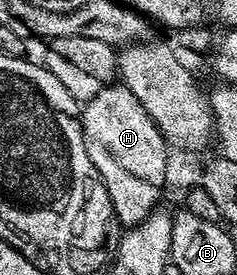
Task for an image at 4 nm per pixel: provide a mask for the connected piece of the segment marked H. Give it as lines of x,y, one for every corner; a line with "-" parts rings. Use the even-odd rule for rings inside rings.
114,83
88,100
80,112
80,123
85,141
85,153
89,153
89,161
93,161
93,169
101,177
105,189
109,193
109,201
115,210
116,220
124,228
136,227
145,217
160,206
159,197
164,194
165,167
169,144
157,129
156,123
141,106
141,101
129,92
122,83

